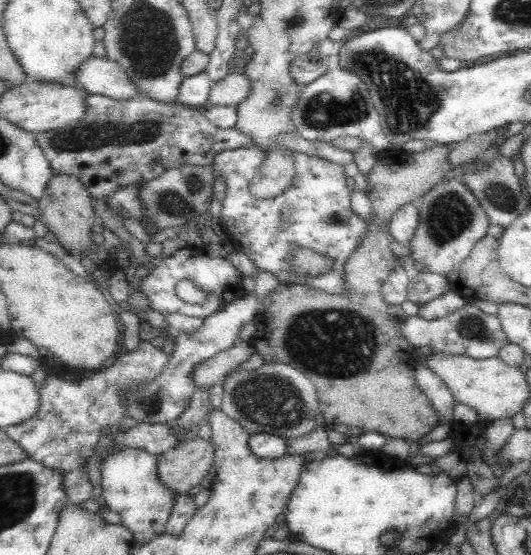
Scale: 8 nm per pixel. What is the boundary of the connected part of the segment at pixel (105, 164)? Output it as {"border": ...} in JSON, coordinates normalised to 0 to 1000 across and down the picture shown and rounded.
{"border":[[[168,169],[158,182],[158,205],[153,213],[149,213],[141,222],[132,222],[119,229],[104,231],[102,234],[81,236],[77,245],[70,245],[66,254],[70,263],[81,270],[85,286],[90,290],[90,295],[96,299],[102,312],[107,312],[107,315],[130,315],[134,319],[141,319],[141,323],[149,323],[149,328],[156,330],[156,335],[164,341],[175,368],[183,368],[186,362],[202,366],[203,353],[213,344],[222,344],[224,337],[273,332],[275,328],[296,321],[299,315],[305,315],[307,310],[313,310],[315,306],[341,303],[345,299],[397,299],[403,283],[411,279],[412,274],[441,270],[452,265],[471,265],[475,259],[469,245],[460,245],[443,231],[420,232],[395,223],[384,196],[363,196],[339,186],[303,186],[290,182],[288,177],[282,177],[281,173],[269,173],[258,180],[247,180],[247,184],[226,184],[224,180],[211,180],[202,173],[171,169]]]}

